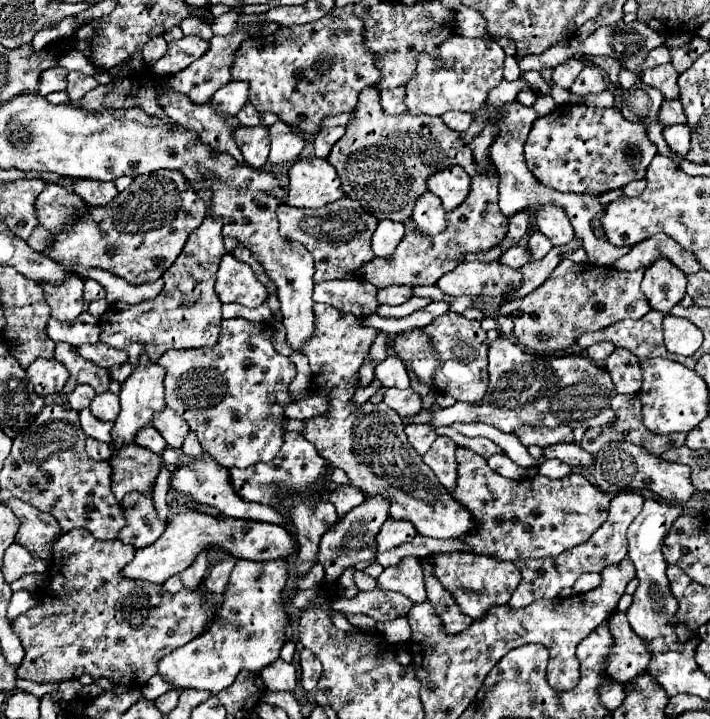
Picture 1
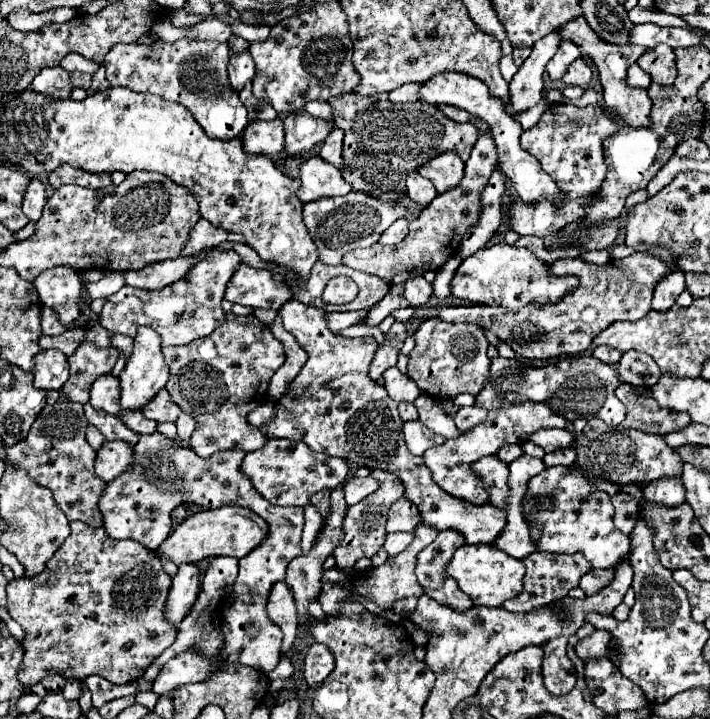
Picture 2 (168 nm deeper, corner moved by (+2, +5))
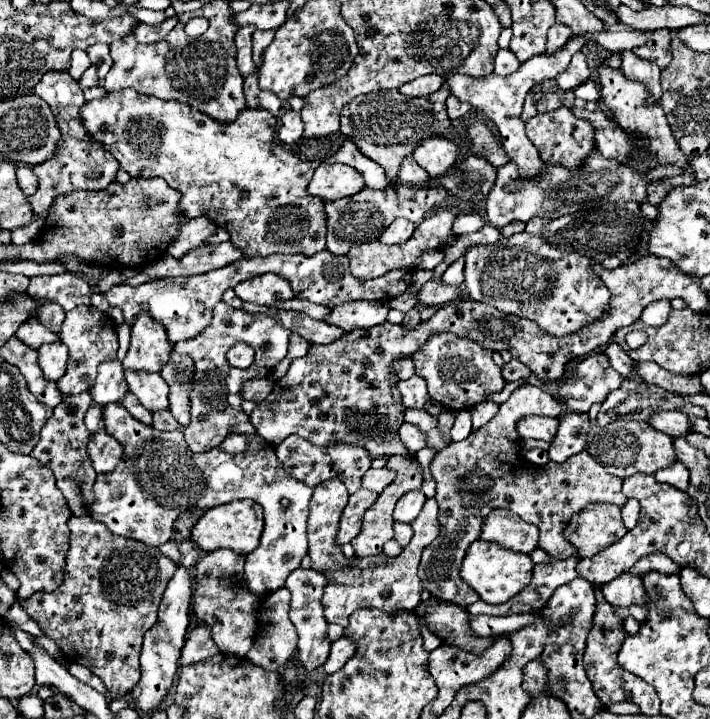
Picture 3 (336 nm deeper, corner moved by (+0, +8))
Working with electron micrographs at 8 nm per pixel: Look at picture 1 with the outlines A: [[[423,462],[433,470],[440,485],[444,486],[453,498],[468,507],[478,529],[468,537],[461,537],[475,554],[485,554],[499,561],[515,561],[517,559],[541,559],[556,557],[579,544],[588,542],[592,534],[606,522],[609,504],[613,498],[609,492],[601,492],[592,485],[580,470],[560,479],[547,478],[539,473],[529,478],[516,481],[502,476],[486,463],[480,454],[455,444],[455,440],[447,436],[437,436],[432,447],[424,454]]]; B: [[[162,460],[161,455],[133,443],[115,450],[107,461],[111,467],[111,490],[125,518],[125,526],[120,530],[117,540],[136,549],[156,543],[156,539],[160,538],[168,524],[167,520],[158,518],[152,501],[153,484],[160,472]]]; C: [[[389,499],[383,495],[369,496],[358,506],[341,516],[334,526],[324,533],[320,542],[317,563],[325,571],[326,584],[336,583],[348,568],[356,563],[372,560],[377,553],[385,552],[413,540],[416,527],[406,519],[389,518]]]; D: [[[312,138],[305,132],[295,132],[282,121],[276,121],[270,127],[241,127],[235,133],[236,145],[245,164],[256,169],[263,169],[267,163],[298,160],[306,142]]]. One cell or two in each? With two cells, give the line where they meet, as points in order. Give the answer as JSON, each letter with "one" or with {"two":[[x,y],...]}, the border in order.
{"A":{"two":[[457,445],[455,457],[458,465],[458,476],[452,494]]},"B":{"two":[[151,491],[128,492],[121,500],[121,503]]},"C":{"two":[[388,516],[376,534],[377,552]]},"D":{"two":[[268,127],[270,144],[267,162]]}}

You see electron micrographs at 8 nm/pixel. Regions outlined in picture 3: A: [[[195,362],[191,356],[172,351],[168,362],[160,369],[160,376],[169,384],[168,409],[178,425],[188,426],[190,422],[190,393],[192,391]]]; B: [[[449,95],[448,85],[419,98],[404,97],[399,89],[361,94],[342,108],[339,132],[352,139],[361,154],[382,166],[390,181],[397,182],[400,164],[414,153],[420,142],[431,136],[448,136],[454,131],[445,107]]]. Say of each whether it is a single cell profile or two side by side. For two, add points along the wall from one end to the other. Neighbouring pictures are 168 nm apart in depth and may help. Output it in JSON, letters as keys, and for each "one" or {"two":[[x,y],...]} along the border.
{"A":"one","B":"one"}

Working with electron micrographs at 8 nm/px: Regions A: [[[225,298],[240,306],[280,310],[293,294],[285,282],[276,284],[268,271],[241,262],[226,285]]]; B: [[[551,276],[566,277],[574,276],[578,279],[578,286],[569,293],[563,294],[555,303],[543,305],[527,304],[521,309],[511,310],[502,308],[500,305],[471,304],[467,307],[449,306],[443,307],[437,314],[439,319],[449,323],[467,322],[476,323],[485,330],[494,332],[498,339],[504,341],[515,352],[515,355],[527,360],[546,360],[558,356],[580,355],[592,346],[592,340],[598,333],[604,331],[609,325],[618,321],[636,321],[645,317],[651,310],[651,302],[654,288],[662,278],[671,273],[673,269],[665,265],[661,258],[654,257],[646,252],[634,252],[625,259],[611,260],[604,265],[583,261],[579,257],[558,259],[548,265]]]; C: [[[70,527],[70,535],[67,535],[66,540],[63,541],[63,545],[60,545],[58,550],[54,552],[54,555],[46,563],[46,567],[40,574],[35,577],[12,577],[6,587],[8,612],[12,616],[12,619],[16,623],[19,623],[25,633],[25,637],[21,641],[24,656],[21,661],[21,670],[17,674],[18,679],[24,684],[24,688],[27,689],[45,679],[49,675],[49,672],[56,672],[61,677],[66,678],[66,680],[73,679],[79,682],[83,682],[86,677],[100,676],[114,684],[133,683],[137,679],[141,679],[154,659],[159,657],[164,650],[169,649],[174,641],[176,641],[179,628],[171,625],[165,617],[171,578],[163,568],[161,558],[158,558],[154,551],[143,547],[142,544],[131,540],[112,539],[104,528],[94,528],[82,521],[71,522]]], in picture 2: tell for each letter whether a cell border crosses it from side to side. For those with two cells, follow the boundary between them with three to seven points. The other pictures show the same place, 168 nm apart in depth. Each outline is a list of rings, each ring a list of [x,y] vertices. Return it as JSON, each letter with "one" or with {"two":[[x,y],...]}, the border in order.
{"A":"one","B":"one","C":"one"}

